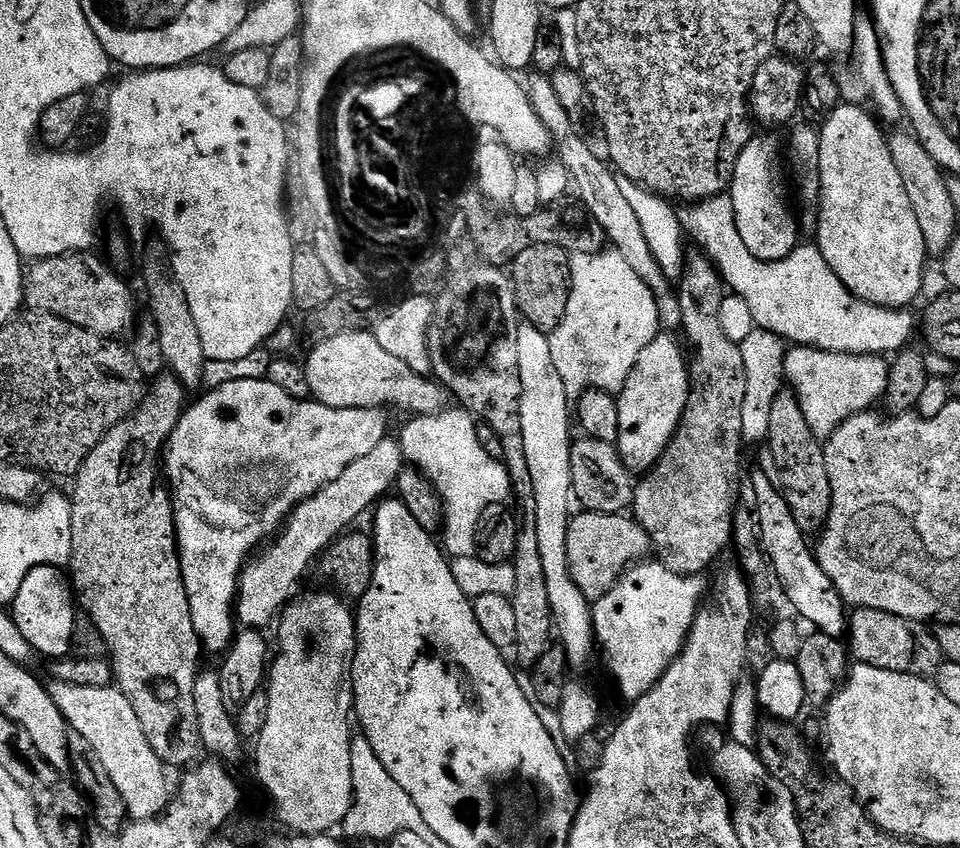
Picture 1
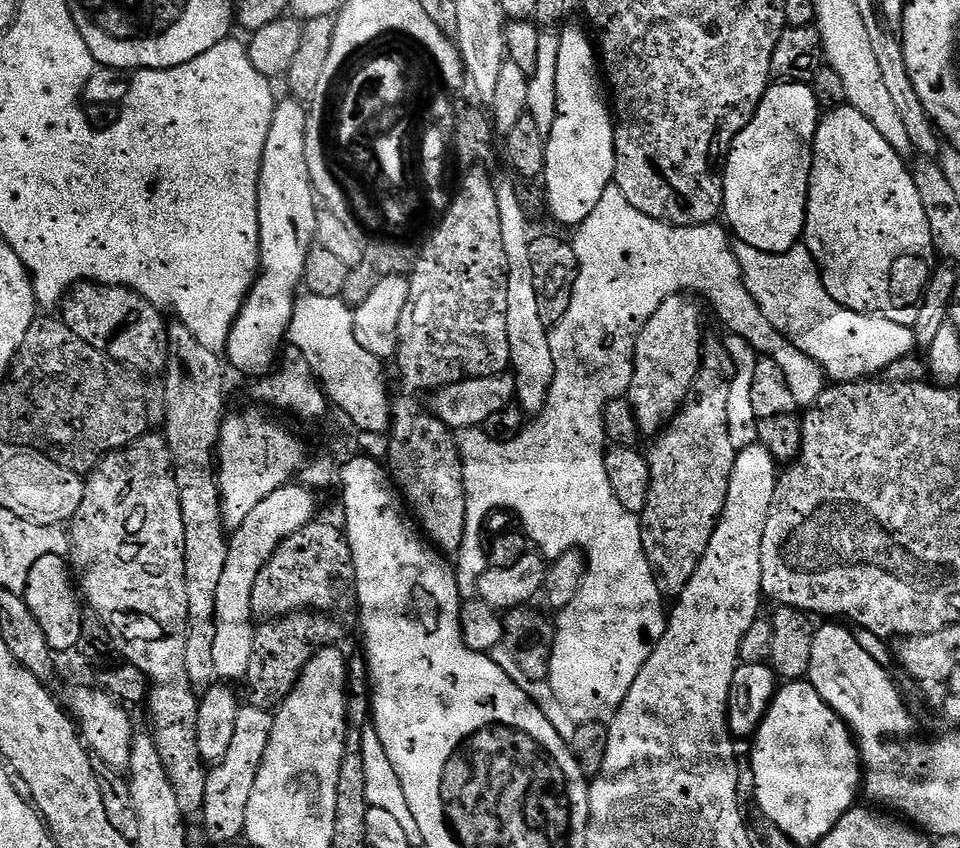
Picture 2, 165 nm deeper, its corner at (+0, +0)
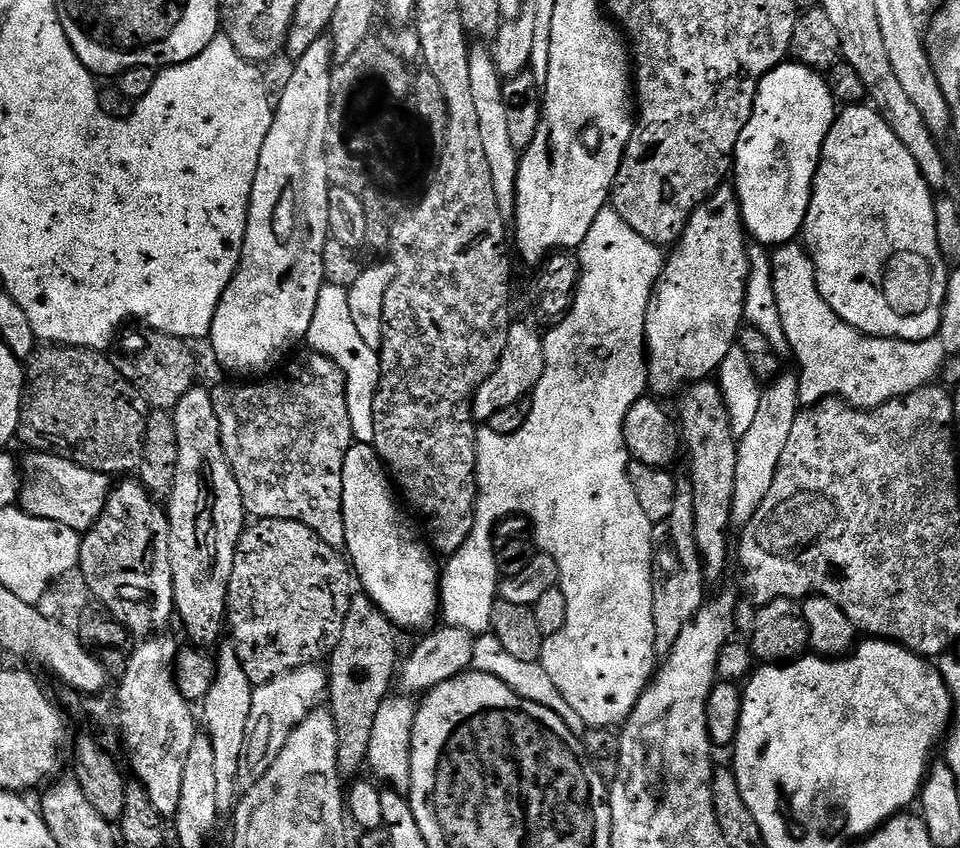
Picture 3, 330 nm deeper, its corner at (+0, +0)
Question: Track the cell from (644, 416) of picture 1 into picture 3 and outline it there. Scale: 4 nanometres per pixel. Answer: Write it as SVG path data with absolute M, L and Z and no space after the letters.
M722 186L694 210L684 233L671 249L672 256L670 252L665 259L648 303L644 347L648 386L657 397L675 397L697 380L709 379L737 343L745 323L748 246L736 189Z

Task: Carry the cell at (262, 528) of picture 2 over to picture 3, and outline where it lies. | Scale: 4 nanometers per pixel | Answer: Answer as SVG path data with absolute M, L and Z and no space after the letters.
M224 642L219 645L218 651L215 653L216 661L216 677L210 686L210 690L206 694L206 698L202 702L204 708L204 720L202 716L202 724L206 727L206 734L210 738L210 742L214 746L214 767L216 781L218 781L218 810L222 814L228 814L235 809L238 803L238 789L236 779L238 778L238 762L242 758L242 746L246 742L246 722L250 718L250 702L252 701L252 689L254 685L250 682L250 678L246 678L246 670L242 670L242 662L236 653L236 647L230 642Z

